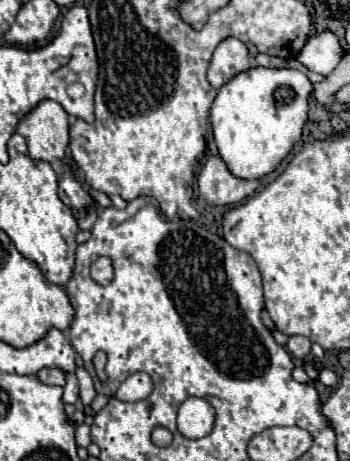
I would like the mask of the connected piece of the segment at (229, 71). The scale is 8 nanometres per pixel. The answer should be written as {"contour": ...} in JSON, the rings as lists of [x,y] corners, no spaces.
{"contour":[[[224,38],[212,54],[212,60],[208,66],[208,82],[214,88],[220,88],[238,72],[250,66],[252,64],[248,62],[248,50],[244,42],[240,42],[238,38]]]}

